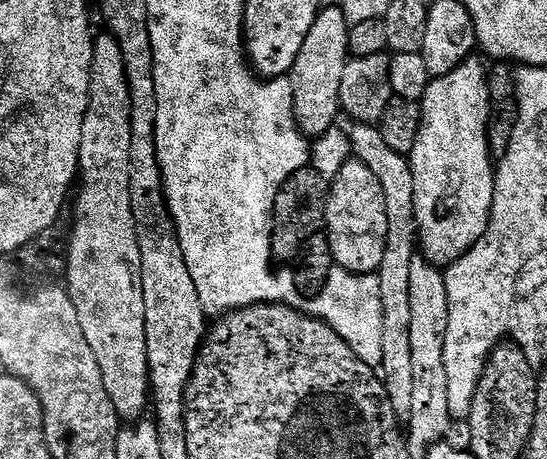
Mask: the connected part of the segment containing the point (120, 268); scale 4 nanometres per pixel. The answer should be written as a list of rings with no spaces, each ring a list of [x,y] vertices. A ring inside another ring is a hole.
[[[110,34],[97,35],[92,63],[92,93],[88,99],[88,113],[82,126],[80,143],[80,167],[76,221],[71,221],[66,245],[68,256],[68,284],[66,291],[78,310],[78,322],[94,358],[98,358],[98,370],[102,370],[102,382],[106,382],[106,394],[114,402],[114,410],[121,421],[136,422],[145,415],[144,407],[150,404],[148,383],[148,355],[146,354],[146,302],[142,298],[142,254],[138,250],[138,234],[134,226],[134,210],[130,194],[130,146],[132,145],[132,99],[126,78],[126,62],[118,42]]]

